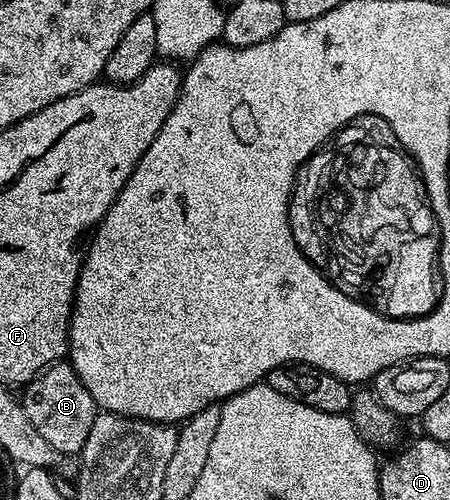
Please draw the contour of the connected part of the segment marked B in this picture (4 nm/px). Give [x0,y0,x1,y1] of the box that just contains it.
[22,362,98,453]

